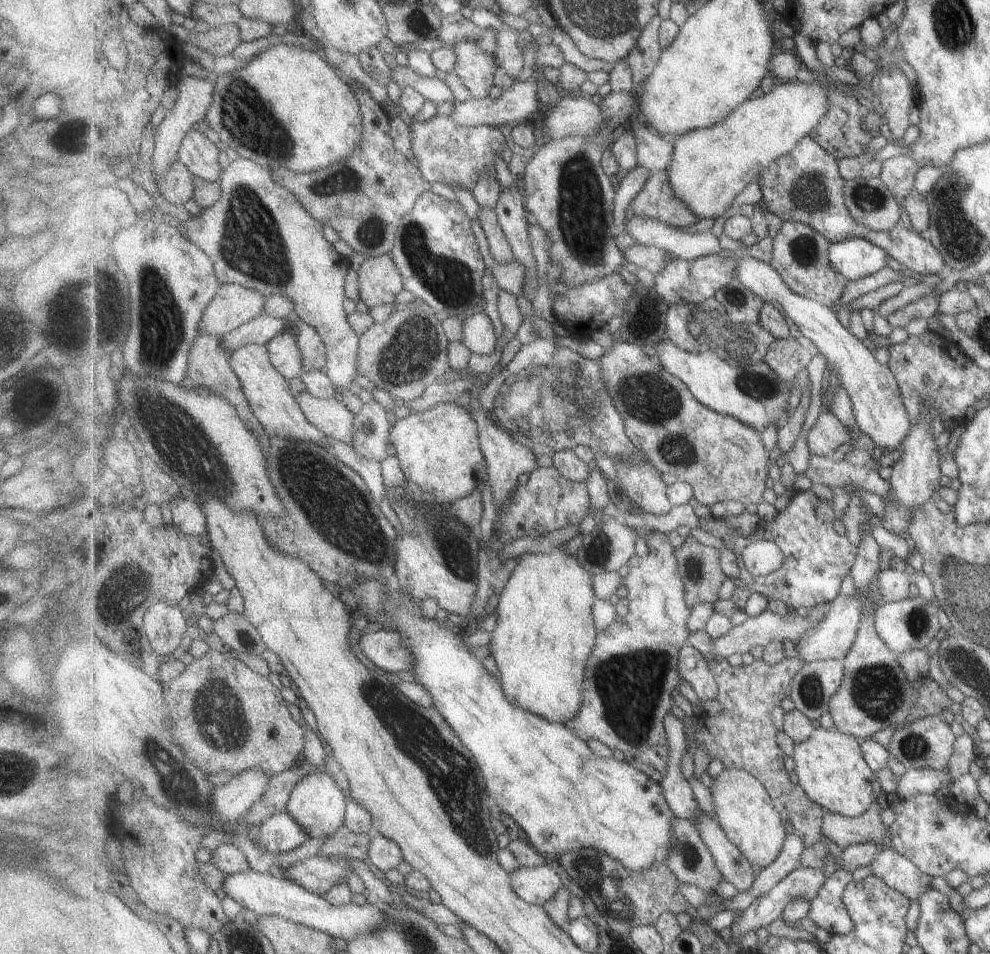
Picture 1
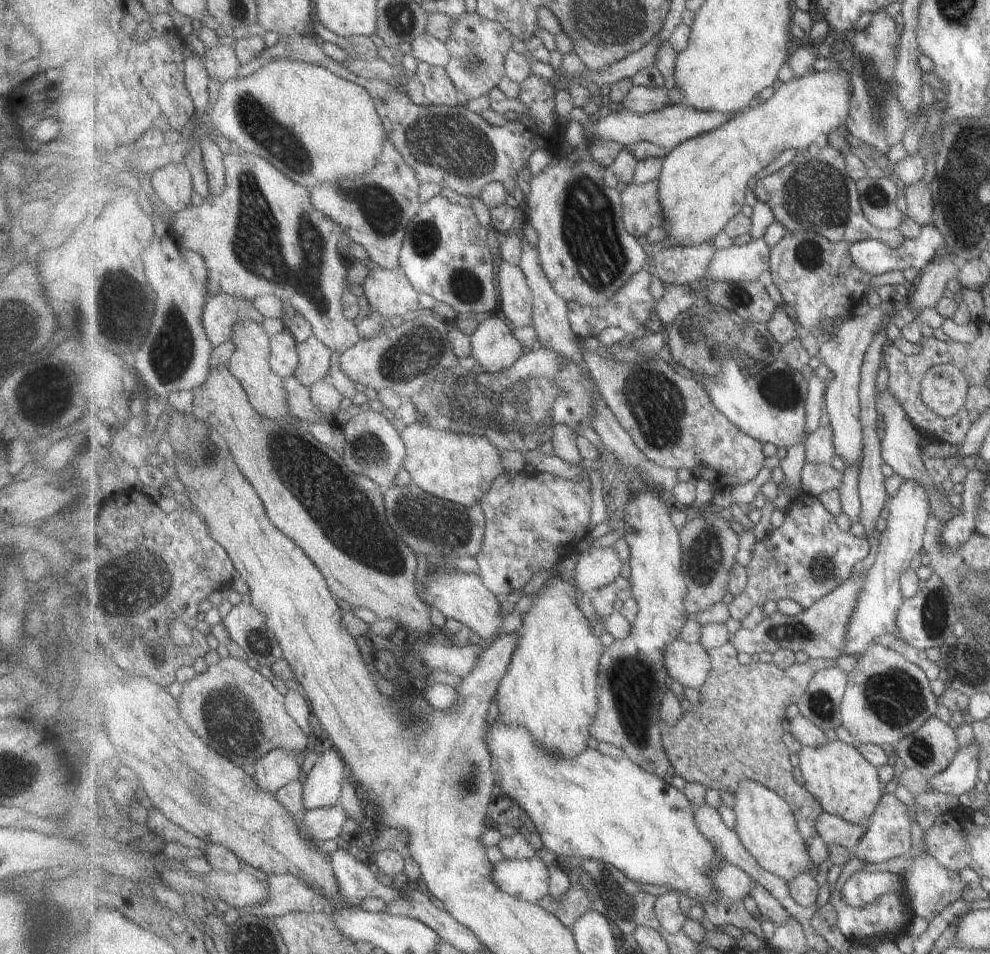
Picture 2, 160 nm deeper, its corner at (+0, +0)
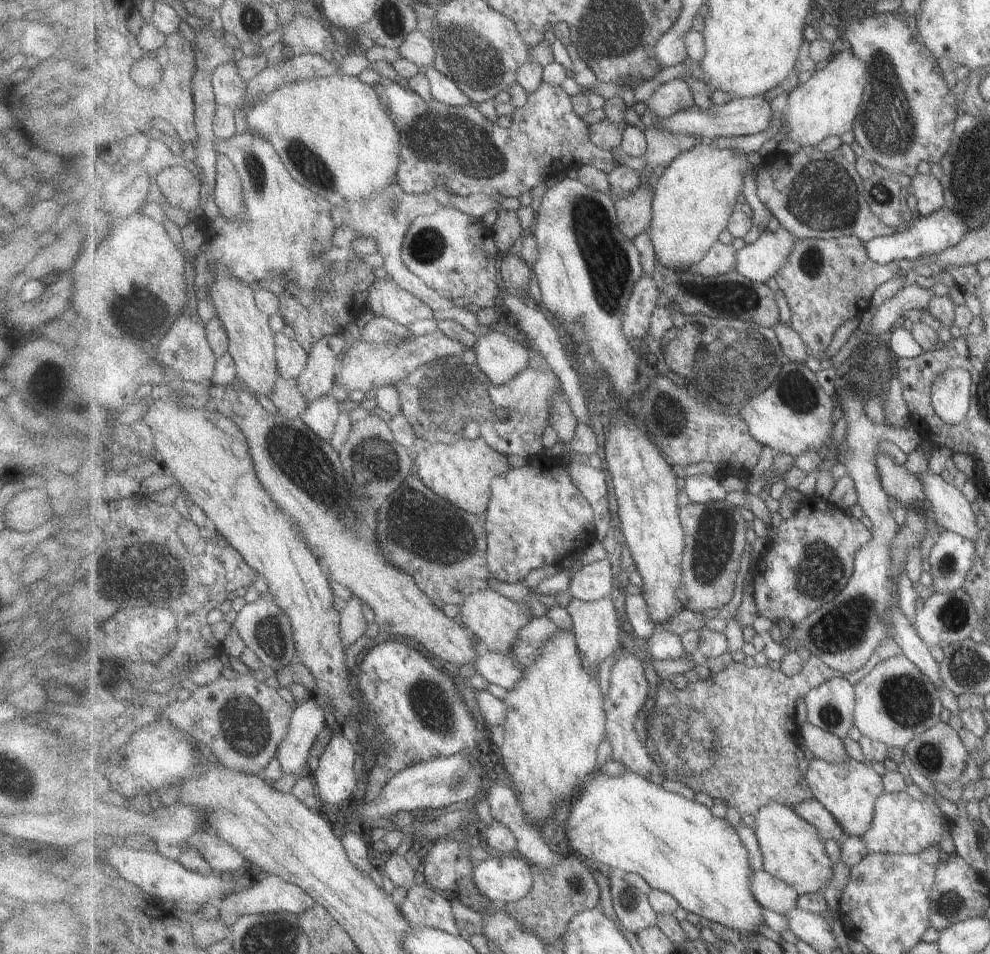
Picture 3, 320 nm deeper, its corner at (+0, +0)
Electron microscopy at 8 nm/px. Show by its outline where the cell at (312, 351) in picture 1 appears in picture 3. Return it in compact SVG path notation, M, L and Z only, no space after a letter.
M343 333L327 336L313 346L308 368L298 378L300 389L309 404L333 390L339 371L337 356L342 354L345 347L349 347L349 343Z

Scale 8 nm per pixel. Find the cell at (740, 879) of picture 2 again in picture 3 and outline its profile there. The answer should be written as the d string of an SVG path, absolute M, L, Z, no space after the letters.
M754 870L751 888L764 908L779 915L785 915L798 907L802 895L788 882L769 874L769 872Z

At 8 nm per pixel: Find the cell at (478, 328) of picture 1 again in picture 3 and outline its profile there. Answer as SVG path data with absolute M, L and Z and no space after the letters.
M501 331L481 335L473 349L480 369L497 386L507 385L531 362L529 347Z

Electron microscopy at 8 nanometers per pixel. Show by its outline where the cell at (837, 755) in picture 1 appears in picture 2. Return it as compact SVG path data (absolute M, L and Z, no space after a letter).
M828 740L823 746L802 746L797 754L804 785L825 811L858 825L871 824L870 818L885 794L885 784L879 780L876 766L861 754L856 745Z

